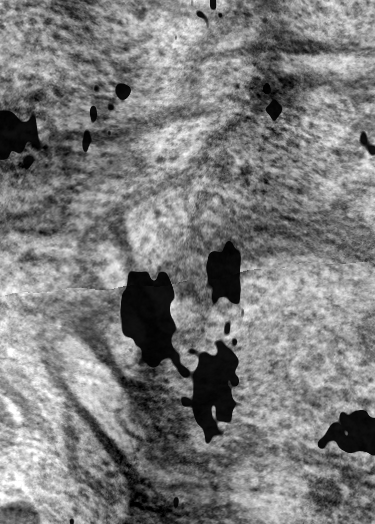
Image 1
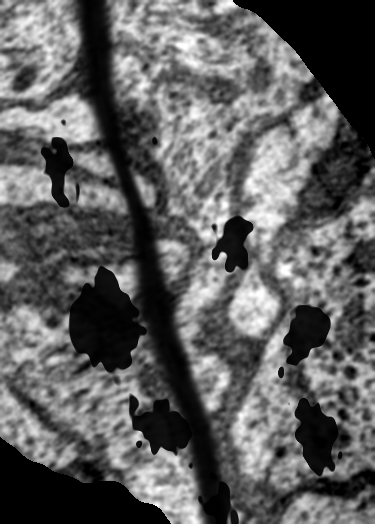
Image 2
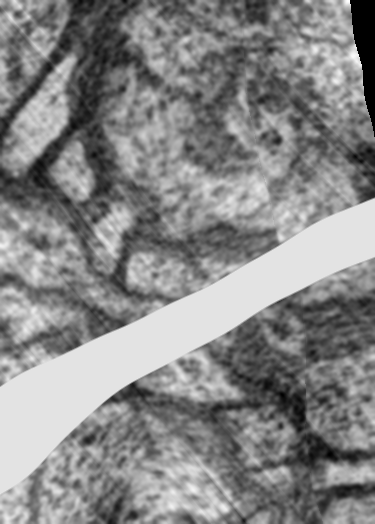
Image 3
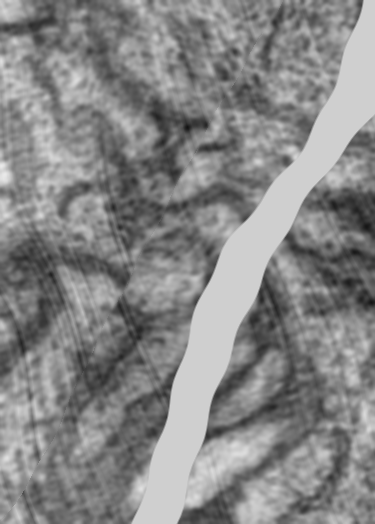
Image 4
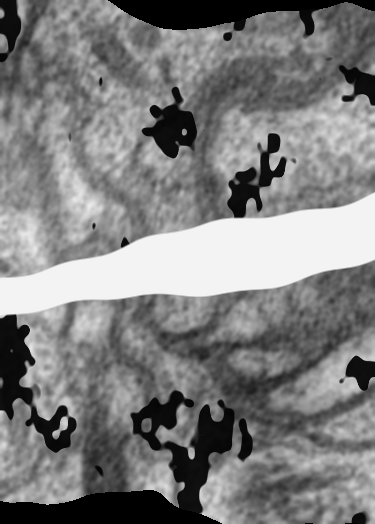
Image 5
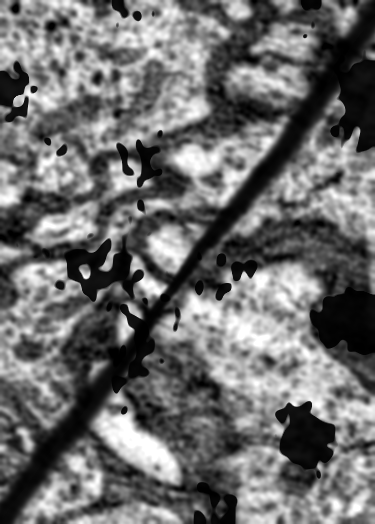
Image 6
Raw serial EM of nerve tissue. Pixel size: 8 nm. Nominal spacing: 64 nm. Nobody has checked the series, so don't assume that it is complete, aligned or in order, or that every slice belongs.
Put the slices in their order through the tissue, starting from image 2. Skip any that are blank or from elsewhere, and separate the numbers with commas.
2, 4, 5, 6, 1, 3

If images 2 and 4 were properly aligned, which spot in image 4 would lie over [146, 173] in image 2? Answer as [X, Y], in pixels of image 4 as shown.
[276, 380]

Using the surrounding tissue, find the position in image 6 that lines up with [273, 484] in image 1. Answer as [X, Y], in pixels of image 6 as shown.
[240, 469]

